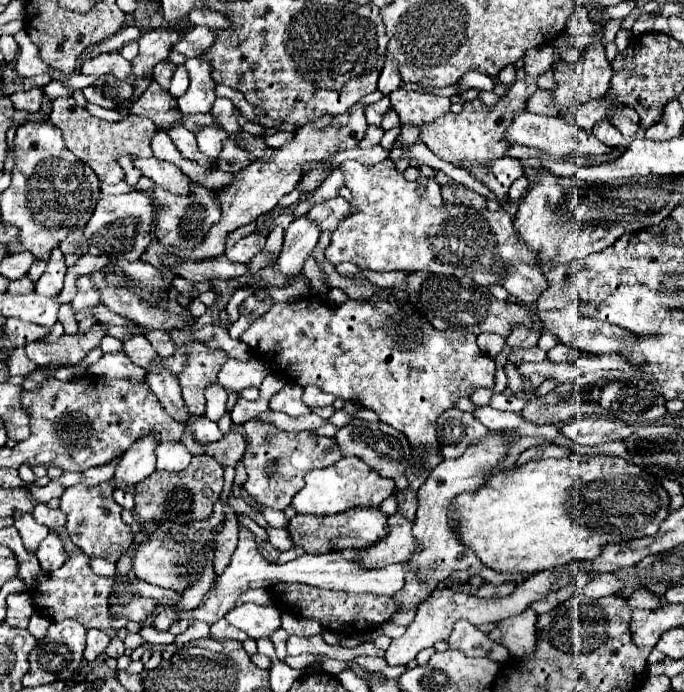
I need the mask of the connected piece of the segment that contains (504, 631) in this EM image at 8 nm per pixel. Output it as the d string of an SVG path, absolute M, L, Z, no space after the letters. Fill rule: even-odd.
M526 609L516 617L508 617L496 623L494 641L508 647L514 659L528 657L534 651L534 637L536 637L536 613Z

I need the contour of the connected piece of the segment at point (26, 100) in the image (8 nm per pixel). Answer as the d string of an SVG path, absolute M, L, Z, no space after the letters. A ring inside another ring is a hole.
M32 87L30 91L22 91L22 93L14 93L12 97L14 109L24 109L24 111L38 111L42 107L42 89L40 87Z

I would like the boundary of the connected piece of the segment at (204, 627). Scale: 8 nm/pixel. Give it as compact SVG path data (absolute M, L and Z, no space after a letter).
M194 621L184 633L180 633L178 637L176 637L176 645L184 645L184 643L188 643L188 641L192 641L192 639L202 639L202 637L208 637L210 635L210 623L206 623L206 621Z

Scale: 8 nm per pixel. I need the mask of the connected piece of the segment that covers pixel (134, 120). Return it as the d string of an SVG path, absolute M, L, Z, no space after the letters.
M58 97L52 103L50 121L62 131L66 147L80 161L84 161L86 165L90 165L94 169L94 173L98 175L98 179L106 181L106 183L118 183L118 181L124 179L124 173L122 173L122 169L116 163L118 157L122 157L122 155L150 157L152 155L150 141L152 141L152 137L158 131L158 127L150 119L138 117L138 115L128 115L124 121L118 121L118 123L96 119L84 107L74 105L72 97Z

